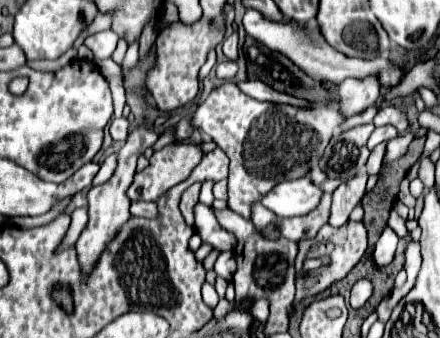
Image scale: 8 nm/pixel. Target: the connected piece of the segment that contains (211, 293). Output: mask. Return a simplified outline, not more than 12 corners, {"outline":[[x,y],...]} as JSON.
{"outline":[[209,282],[201,288],[203,302],[215,308],[219,302],[215,288]]}

